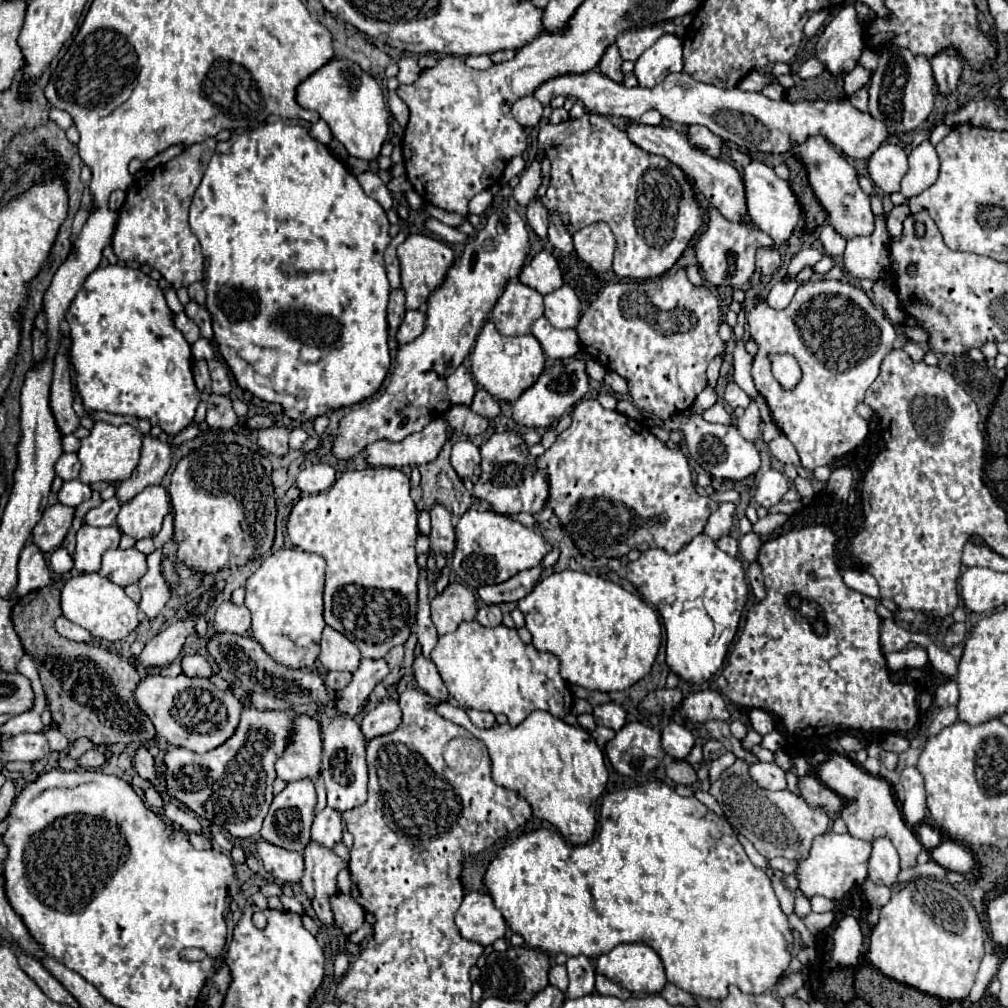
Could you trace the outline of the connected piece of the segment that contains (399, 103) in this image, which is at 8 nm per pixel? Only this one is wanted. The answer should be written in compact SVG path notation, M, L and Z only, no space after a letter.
M396 91L388 92L387 103L394 119L399 125L405 128L409 120L409 109L407 105L397 95Z

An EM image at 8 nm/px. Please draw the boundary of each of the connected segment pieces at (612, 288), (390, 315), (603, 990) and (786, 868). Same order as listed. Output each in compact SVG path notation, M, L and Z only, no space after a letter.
M677 269L673 275L667 273L649 281L621 281L604 286L581 315L577 335L591 357L627 381L633 403L643 409L647 417L667 421L675 413L691 409L695 397L707 387L705 371L709 361L725 353L725 341L721 341L717 333L719 323L721 313L717 297L707 287L695 287L685 269Z
M393 289L389 295L389 307L387 307L387 323L391 331L395 331L405 315L405 291Z
M597 975L595 989L597 989L599 995L613 995L613 997L619 997L619 999L629 999L629 997L631 997L631 991L627 991L627 989L623 989L621 985L609 981L609 979L603 977L603 975Z
M775 857L775 859L769 861L769 867L773 871L781 871L781 873L789 873L791 875L795 871L797 863L795 861L789 861L789 859L783 859L783 857Z

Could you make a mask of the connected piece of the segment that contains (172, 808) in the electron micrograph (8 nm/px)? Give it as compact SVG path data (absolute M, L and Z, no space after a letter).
M173 803L165 805L165 817L169 821L173 821L175 825L179 825L183 831L189 831L189 833L201 833L201 825L199 825L199 817L191 811L185 811Z

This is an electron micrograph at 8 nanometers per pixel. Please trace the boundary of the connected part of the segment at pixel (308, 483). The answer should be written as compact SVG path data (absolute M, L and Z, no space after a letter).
M311 465L297 475L297 487L301 493L321 493L335 483L335 469L329 465Z

